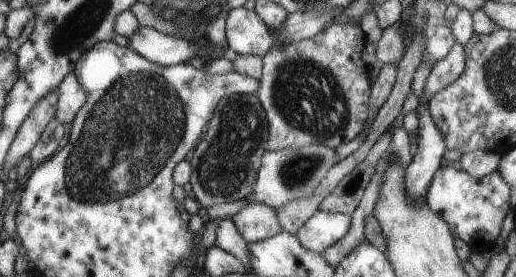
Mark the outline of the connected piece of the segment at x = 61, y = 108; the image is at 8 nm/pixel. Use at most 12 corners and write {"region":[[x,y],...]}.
{"region":[[72,71],[57,89],[55,118],[66,125],[85,103]]}

